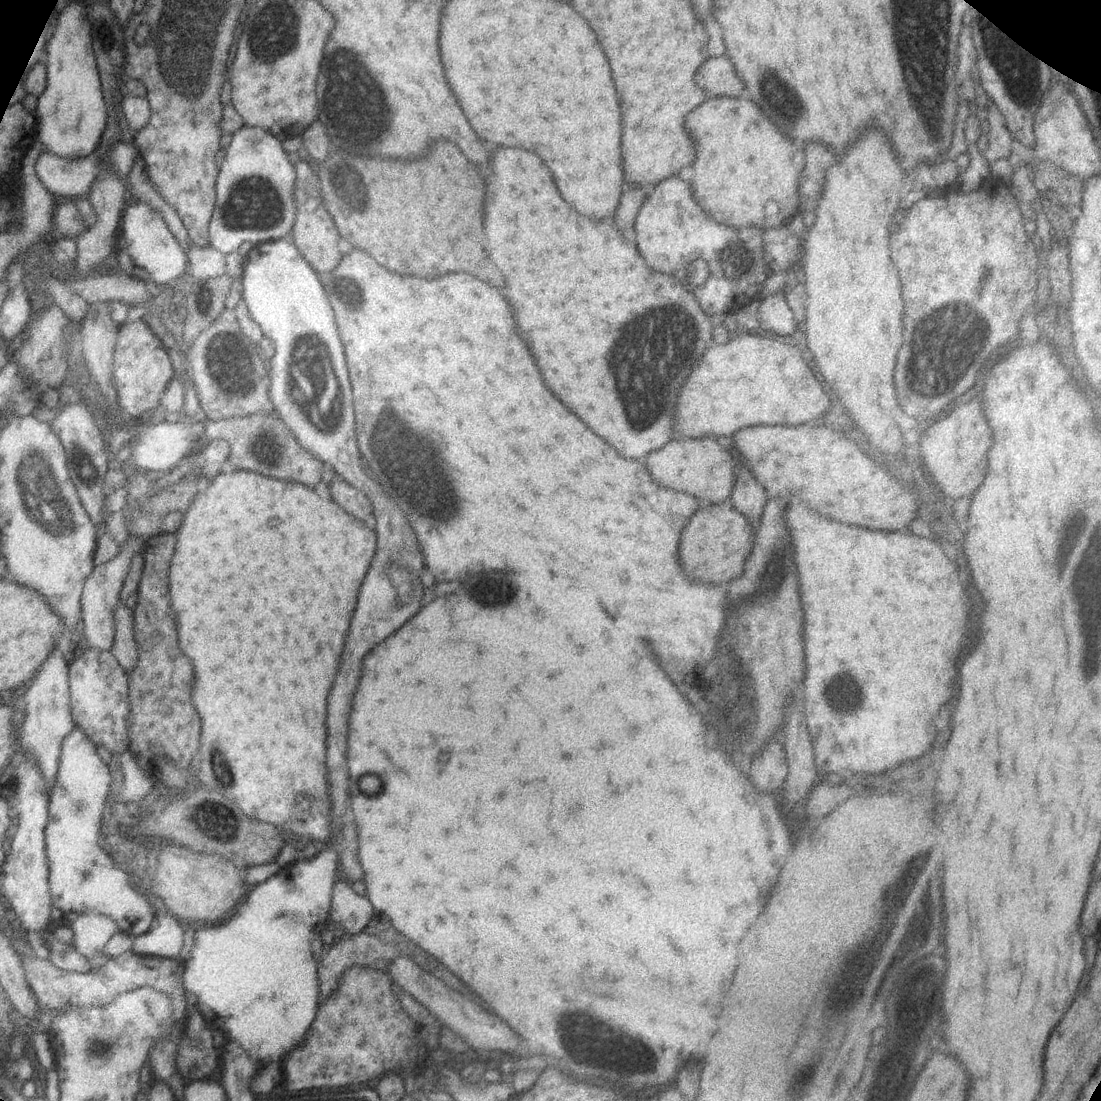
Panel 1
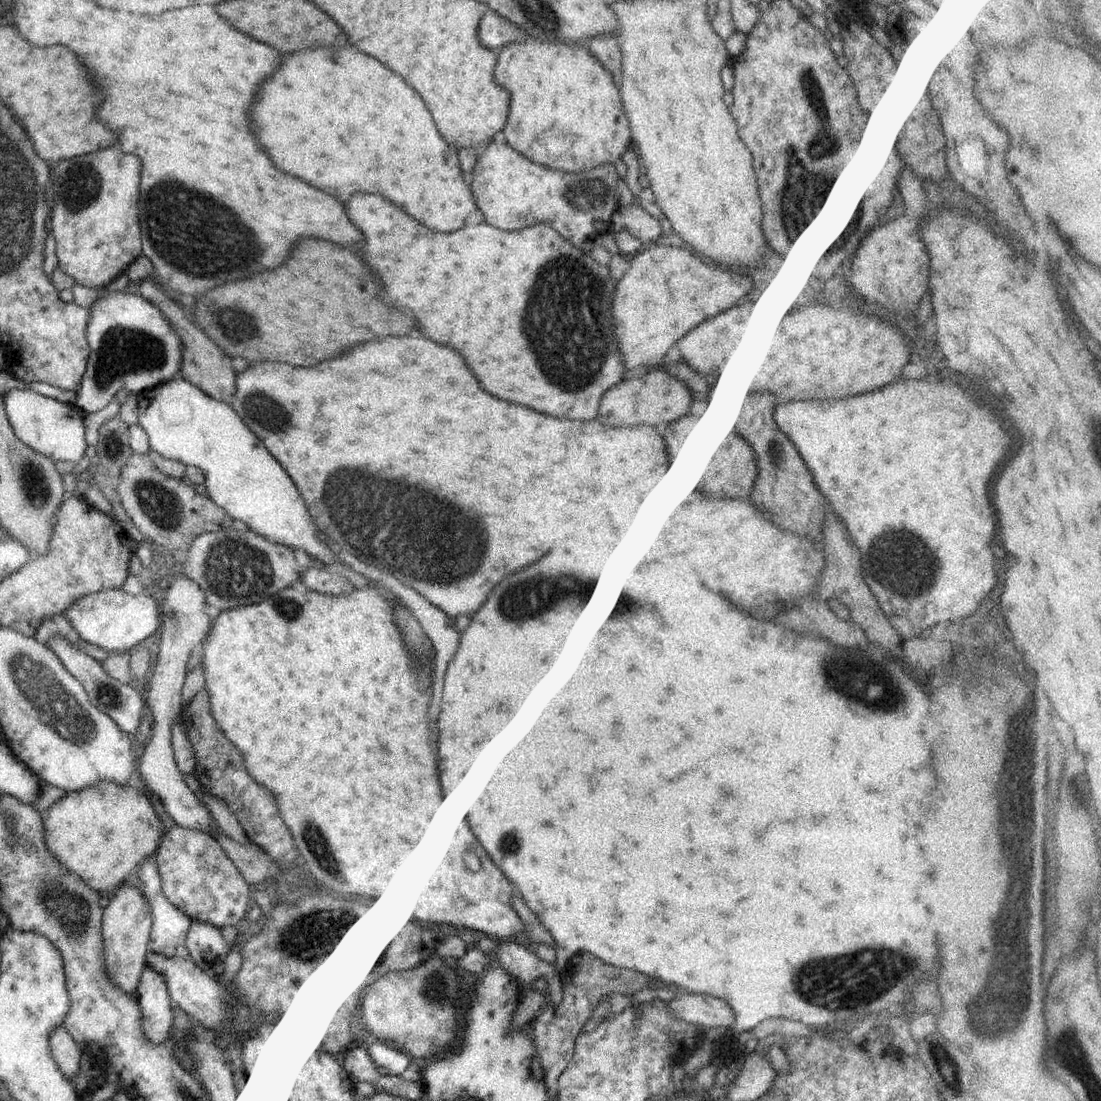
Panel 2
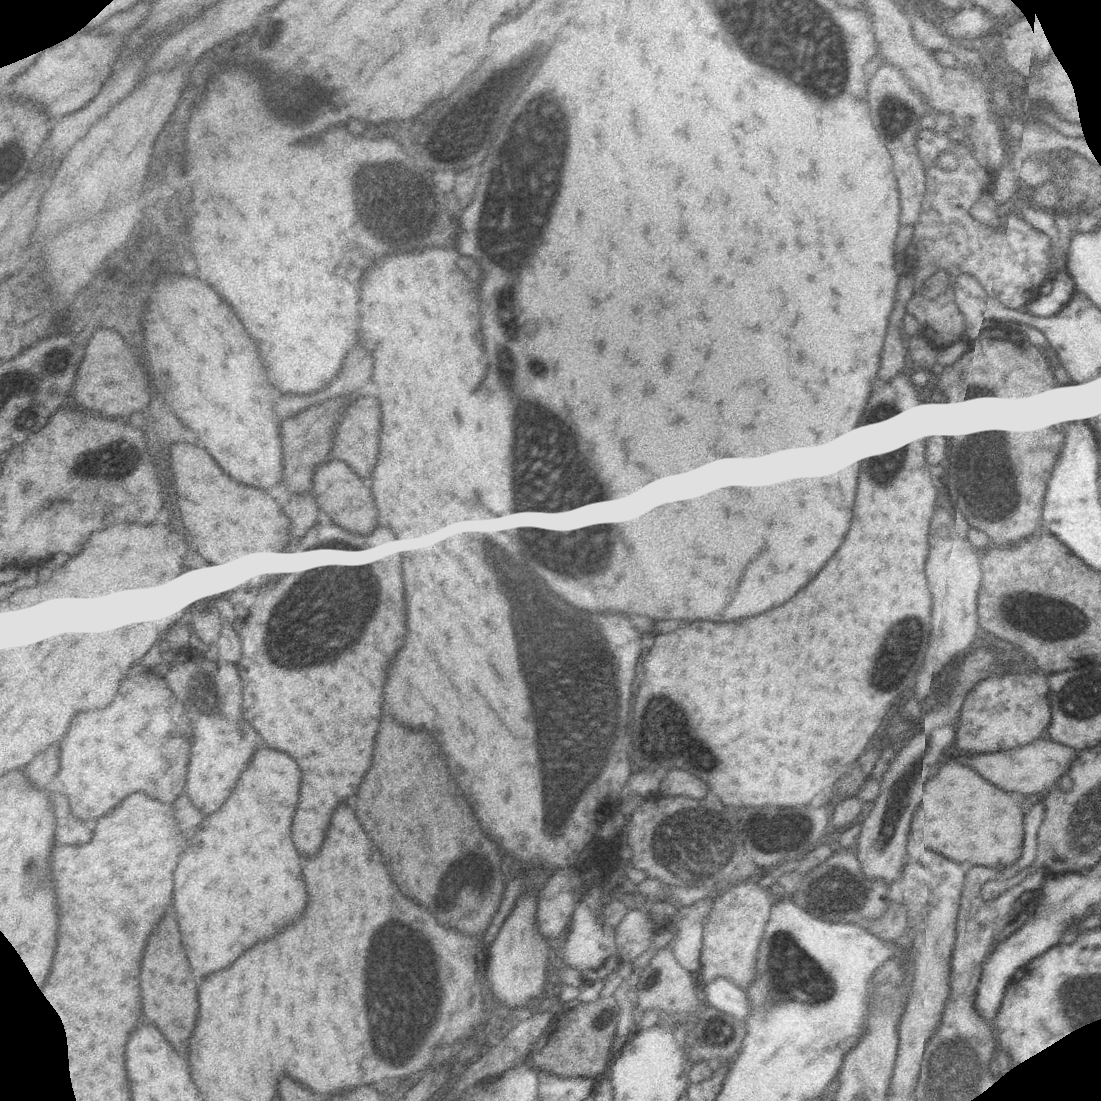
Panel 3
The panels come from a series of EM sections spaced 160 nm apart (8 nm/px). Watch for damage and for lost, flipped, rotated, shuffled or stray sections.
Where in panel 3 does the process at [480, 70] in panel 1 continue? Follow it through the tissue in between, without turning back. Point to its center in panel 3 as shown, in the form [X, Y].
[228, 899]

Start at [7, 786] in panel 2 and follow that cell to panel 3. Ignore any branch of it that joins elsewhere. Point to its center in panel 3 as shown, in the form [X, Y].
[1064, 897]

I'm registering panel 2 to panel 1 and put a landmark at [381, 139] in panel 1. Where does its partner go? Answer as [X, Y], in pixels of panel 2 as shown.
[212, 245]

